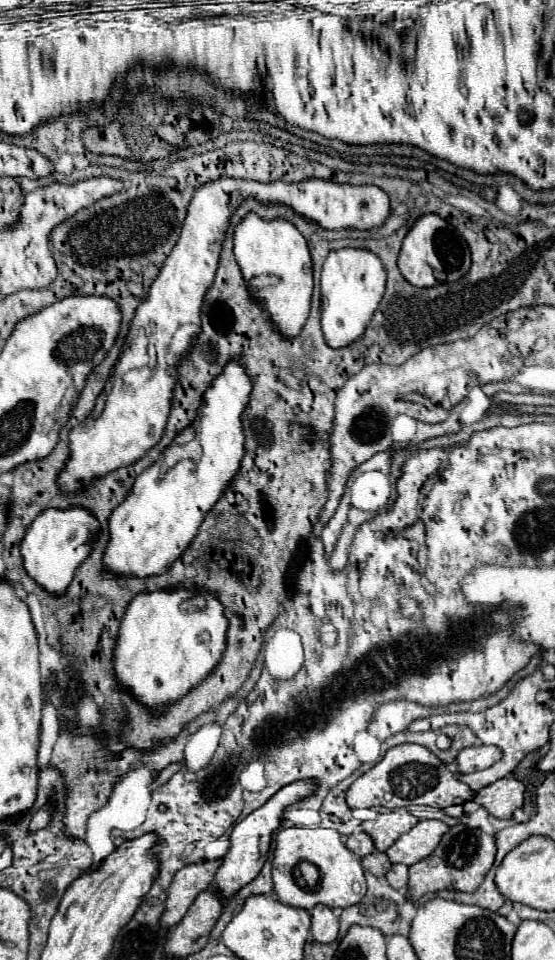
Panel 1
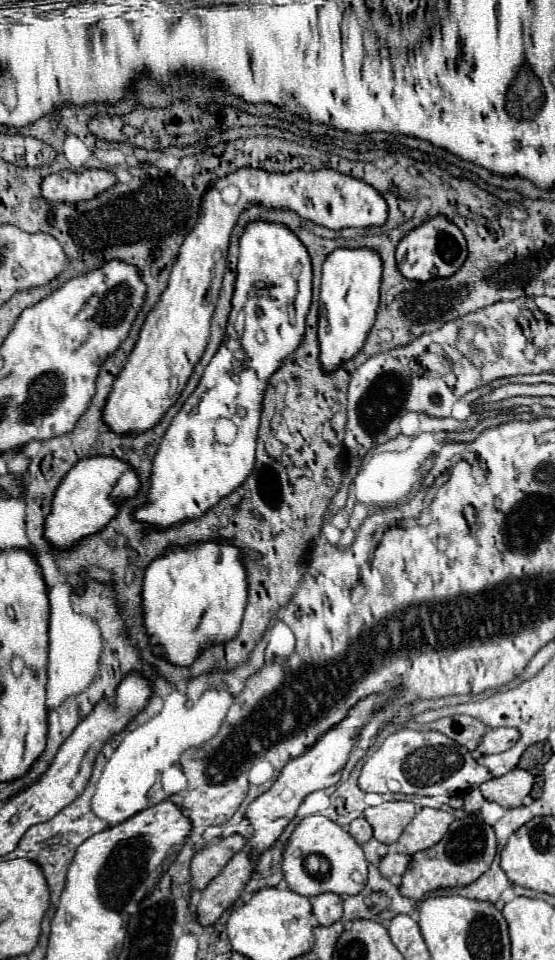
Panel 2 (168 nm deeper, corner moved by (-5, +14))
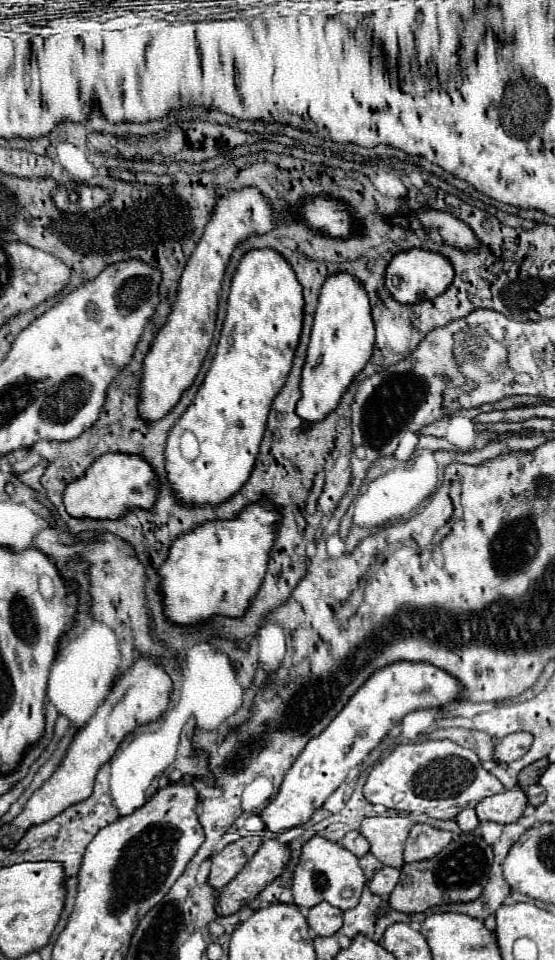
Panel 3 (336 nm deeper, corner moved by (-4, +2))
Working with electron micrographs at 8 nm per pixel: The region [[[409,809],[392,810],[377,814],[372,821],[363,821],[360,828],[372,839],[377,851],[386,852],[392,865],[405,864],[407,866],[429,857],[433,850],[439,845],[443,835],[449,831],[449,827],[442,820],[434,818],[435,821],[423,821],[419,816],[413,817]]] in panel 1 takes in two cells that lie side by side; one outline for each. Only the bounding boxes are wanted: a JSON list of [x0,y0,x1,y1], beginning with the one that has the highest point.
[[360,809,419,852],[386,818,449,866]]

